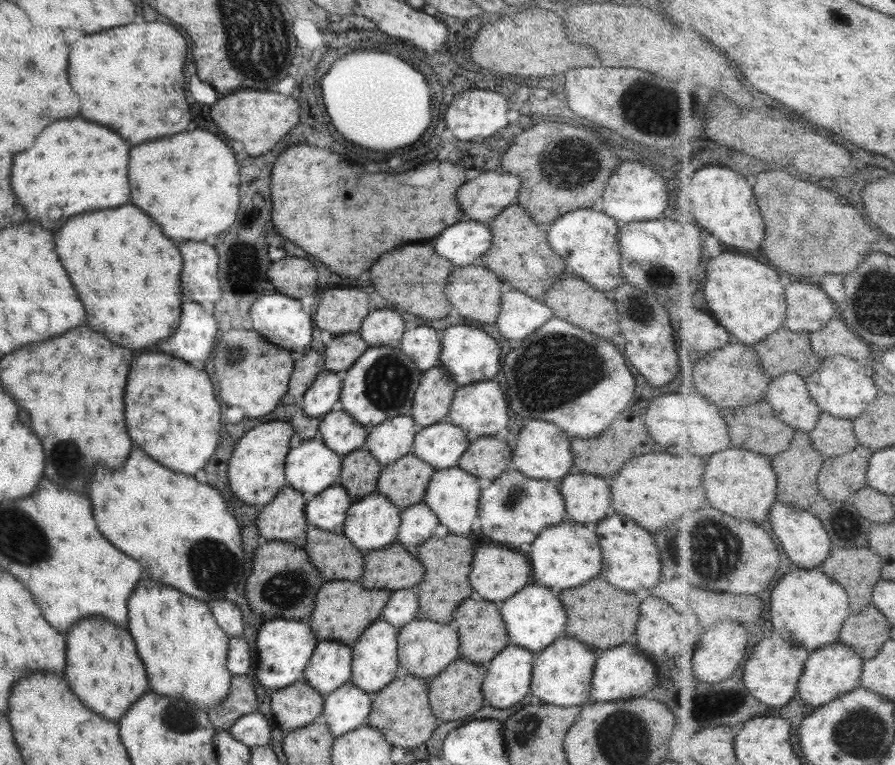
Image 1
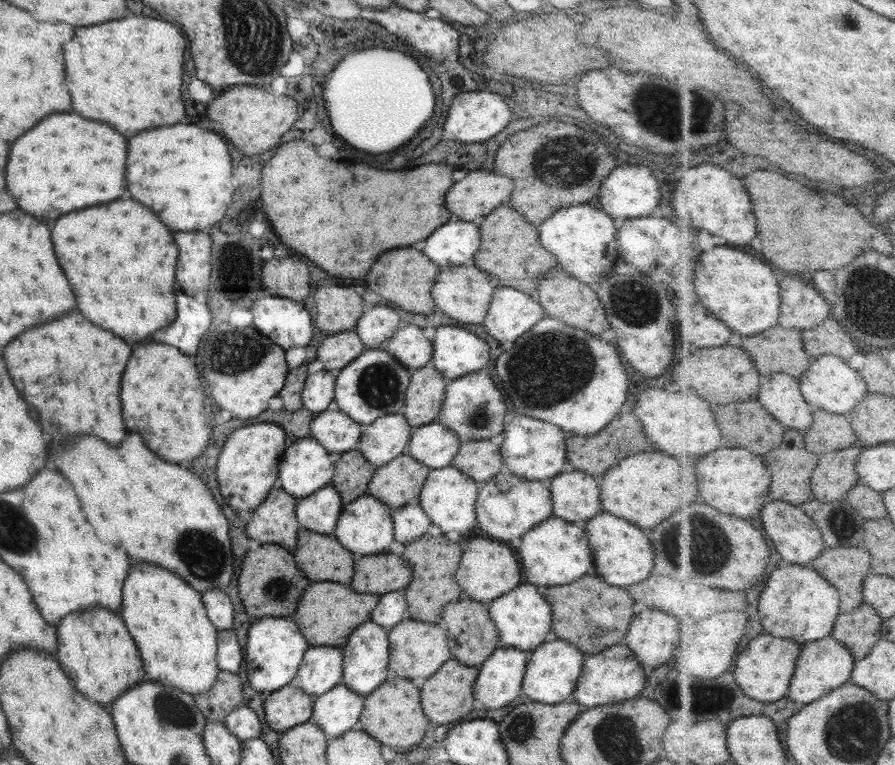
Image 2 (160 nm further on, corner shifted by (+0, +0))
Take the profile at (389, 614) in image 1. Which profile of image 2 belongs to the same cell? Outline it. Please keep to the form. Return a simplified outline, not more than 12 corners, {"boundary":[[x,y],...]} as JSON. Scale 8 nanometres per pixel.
{"boundary":[[402,590],[378,595],[370,620],[387,633],[405,617]]}

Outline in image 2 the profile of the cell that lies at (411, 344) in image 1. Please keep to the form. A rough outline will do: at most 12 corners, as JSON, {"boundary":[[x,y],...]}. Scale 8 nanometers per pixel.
{"boundary":[[403,323],[381,347],[409,372],[431,363],[431,341]]}

